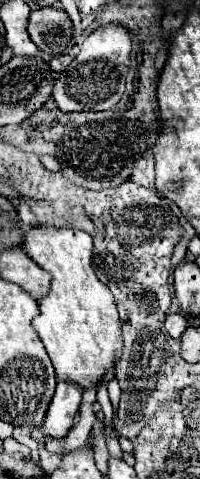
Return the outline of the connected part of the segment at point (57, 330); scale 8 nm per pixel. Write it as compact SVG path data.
M28 227L22 251L54 277L50 293L38 301L40 315L32 325L54 363L58 381L76 383L80 389L98 385L122 355L122 327L110 289L98 281L90 265L90 235L80 229Z

